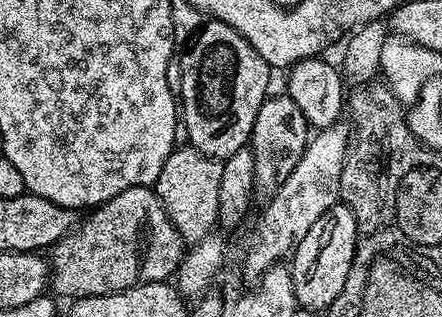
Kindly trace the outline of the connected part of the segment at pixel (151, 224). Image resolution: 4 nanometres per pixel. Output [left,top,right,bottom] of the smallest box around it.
[52,186,184,301]

